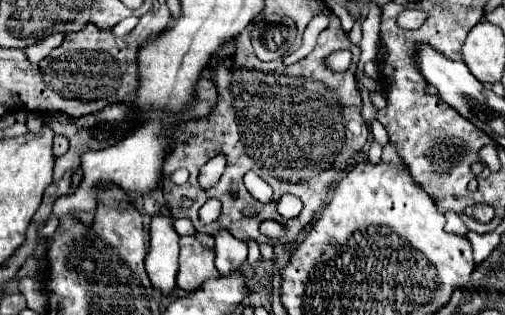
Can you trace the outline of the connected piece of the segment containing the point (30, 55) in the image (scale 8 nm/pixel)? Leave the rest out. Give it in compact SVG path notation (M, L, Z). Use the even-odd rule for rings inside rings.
M63 33L47 35L45 39L41 39L41 41L37 41L35 45L31 45L31 47L25 49L27 59L29 59L31 63L37 63L37 61L45 59L45 57L47 57L47 55L57 47L57 45L61 45L61 41L63 41Z

